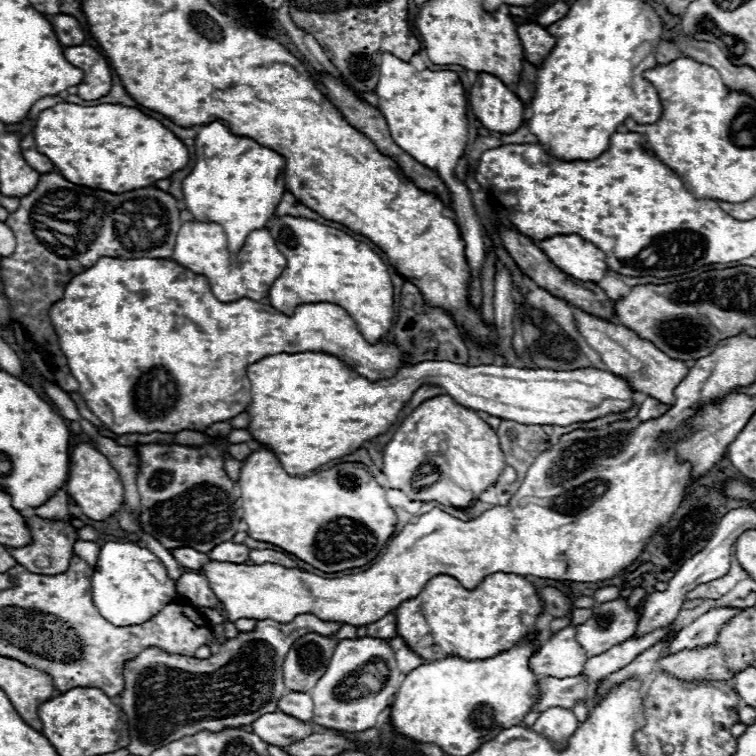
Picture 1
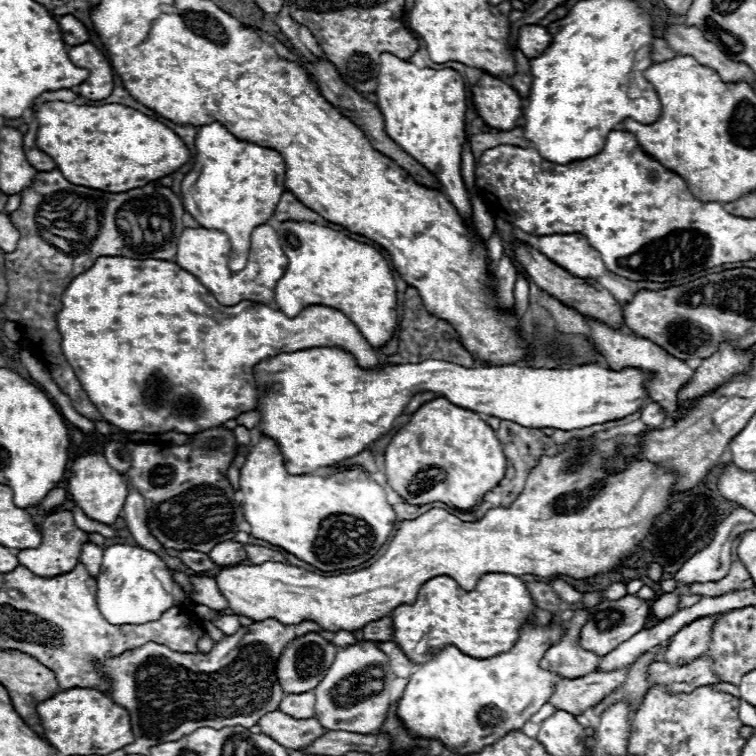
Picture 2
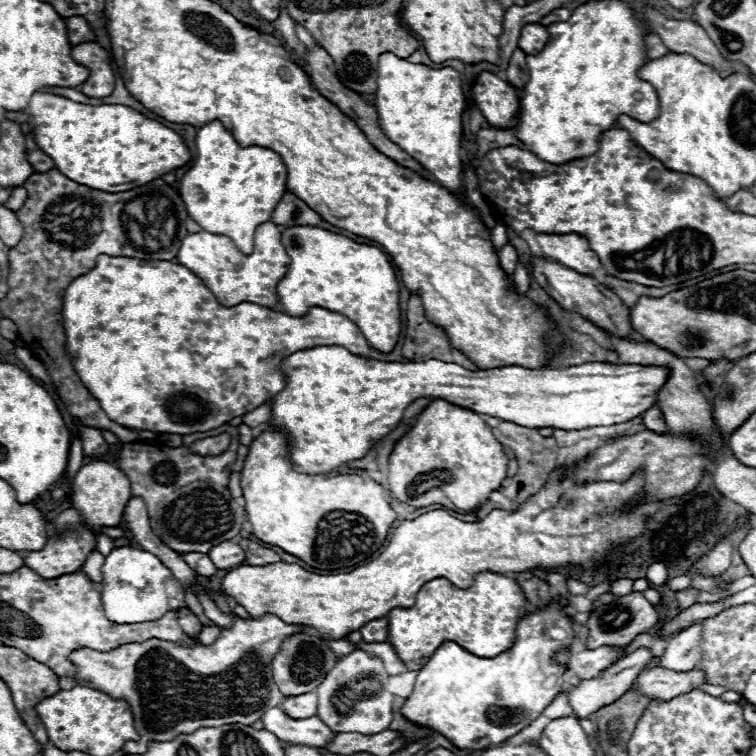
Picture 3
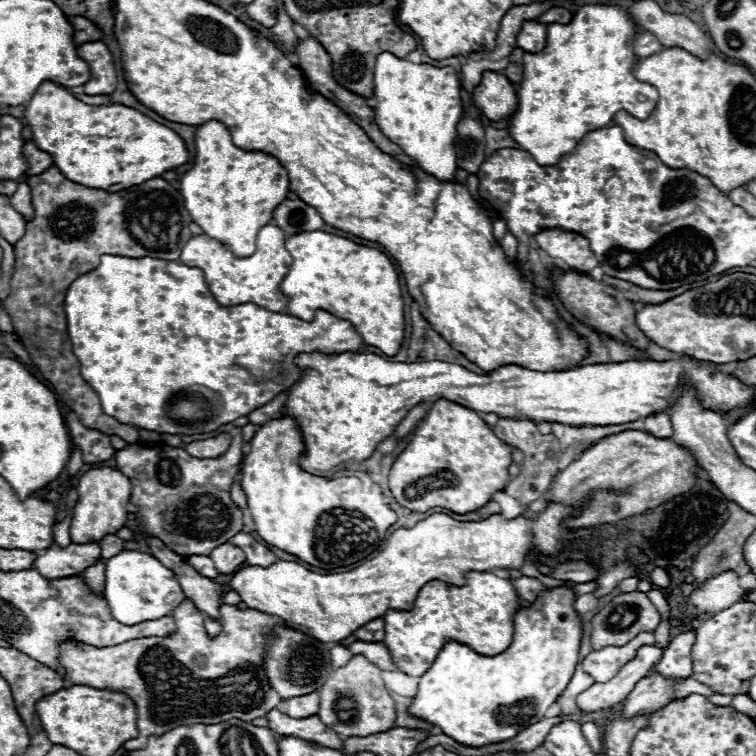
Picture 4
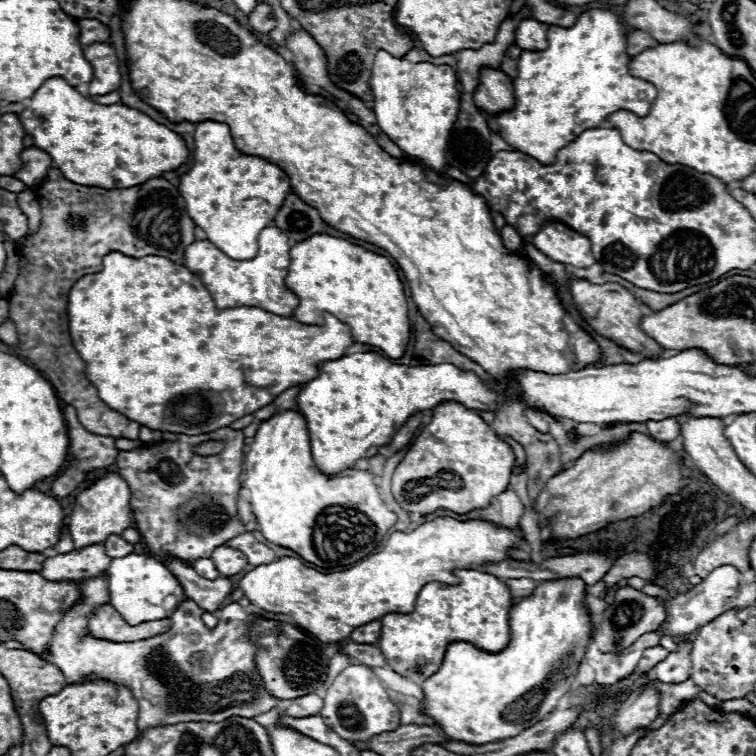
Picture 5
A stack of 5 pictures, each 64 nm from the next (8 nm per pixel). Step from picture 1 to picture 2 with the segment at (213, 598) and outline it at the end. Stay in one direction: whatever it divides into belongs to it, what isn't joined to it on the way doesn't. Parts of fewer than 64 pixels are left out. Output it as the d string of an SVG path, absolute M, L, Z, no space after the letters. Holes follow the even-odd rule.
M192 576L190 580L194 584L192 598L194 598L196 604L204 604L204 606L214 608L214 610L228 608L228 600L220 594L220 590L218 590L218 586L216 586L216 582L212 578L206 578L206 576L196 578L196 576Z

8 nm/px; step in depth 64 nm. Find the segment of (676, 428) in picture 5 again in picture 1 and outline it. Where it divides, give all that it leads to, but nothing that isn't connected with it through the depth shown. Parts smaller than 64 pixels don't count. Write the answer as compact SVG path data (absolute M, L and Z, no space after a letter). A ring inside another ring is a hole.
M646 398L646 400L640 404L638 418L640 418L642 422L646 422L646 420L658 418L658 416L662 416L662 414L666 414L666 412L668 412L668 406L666 406L666 404L662 404L662 402L654 400L654 398Z

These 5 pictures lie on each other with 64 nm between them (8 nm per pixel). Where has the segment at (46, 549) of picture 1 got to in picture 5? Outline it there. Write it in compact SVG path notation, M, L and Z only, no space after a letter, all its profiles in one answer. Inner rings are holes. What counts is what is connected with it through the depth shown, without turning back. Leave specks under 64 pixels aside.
M92 544L70 554L46 558L40 574L44 574L44 578L52 578L52 582L82 582L86 578L106 574L108 562L112 562L112 558L106 554L106 548L102 544Z

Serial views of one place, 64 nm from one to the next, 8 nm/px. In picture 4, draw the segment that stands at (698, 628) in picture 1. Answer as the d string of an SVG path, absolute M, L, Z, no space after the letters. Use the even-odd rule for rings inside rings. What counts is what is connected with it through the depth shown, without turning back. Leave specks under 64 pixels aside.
M688 630L670 640L660 662L652 672L664 674L664 678L688 678L692 674L692 648L696 642L696 632Z

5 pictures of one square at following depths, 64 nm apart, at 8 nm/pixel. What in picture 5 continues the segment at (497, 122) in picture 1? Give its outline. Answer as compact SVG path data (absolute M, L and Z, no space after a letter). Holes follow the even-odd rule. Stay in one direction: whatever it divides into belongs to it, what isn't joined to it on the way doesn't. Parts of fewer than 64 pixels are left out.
M484 66L480 70L480 84L474 90L474 102L478 108L494 116L504 110L512 110L514 106L512 78L508 78L498 68Z

